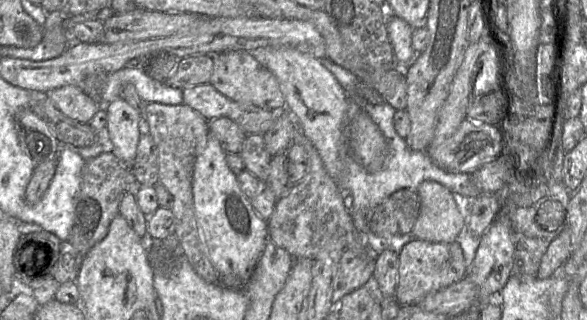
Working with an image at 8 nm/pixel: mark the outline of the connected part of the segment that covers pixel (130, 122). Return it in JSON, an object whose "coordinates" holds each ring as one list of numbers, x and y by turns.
{"coordinates":[[121,97,104,105,107,113,108,135,111,152,125,165,130,167,136,157,140,139,139,115,136,110]]}

